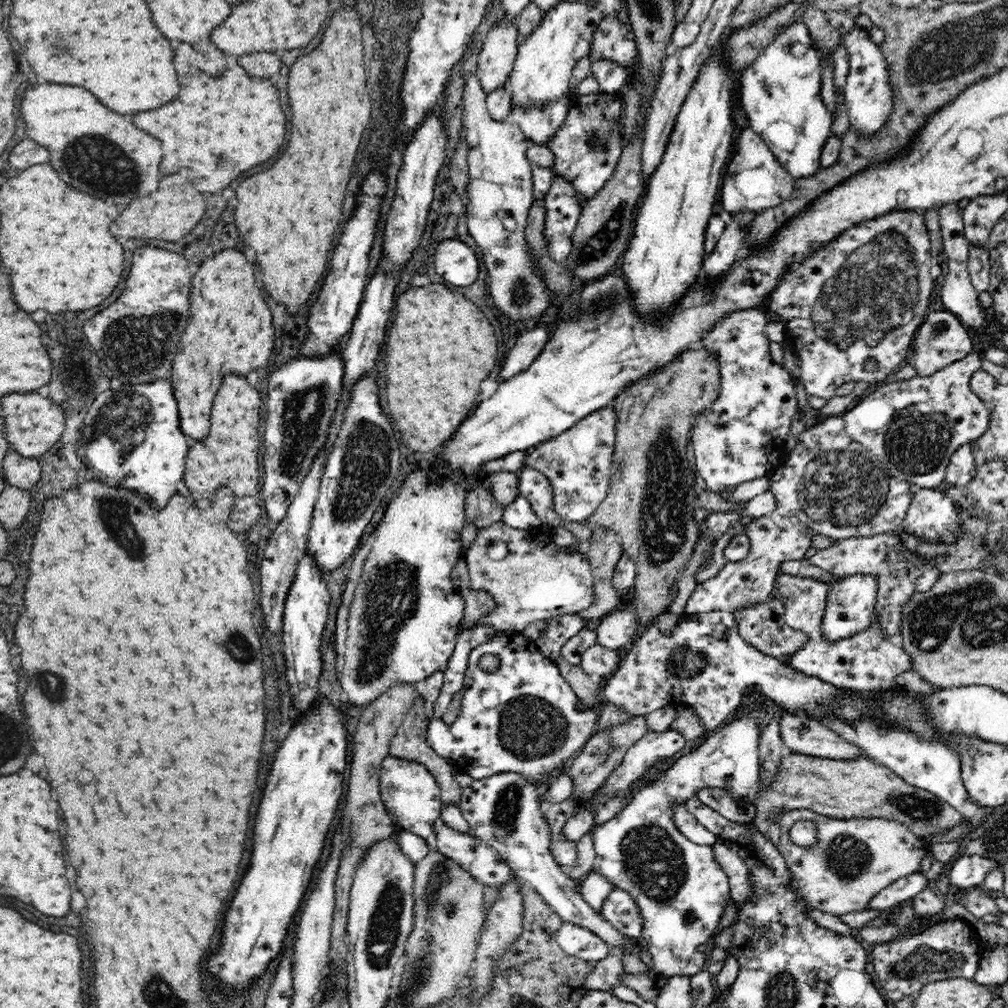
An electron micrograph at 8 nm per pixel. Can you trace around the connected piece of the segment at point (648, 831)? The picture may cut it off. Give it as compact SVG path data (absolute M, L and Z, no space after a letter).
M763 702L752 709L746 716L722 725L693 749L675 757L667 764L665 769L655 773L653 781L646 786L640 786L633 791L633 799L630 799L624 808L612 820L604 824L598 824L593 830L593 842L595 860L593 872L607 879L615 888L630 893L637 901L638 909L642 913L644 928L640 936L643 944L652 954L652 964L647 966L649 971L641 974L622 974L621 985L636 990L640 997L646 1001L659 1004L661 990L671 976L687 976L688 978L697 972L704 970L704 954L696 947L714 938L713 932L720 926L722 914L726 903L730 900L730 888L727 875L723 868L717 864L710 846L699 846L688 840L676 827L672 817L672 806L683 804L686 800L699 796L702 789L723 788L729 790L731 796L737 800L753 801L754 796L760 792L761 766L758 756L757 727L765 715Z

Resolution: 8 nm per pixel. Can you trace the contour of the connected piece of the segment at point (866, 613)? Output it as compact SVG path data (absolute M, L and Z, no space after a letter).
M870 574L844 577L841 581L830 581L825 613L821 620L821 633L828 643L844 640L858 632L864 632L872 622L877 595L877 578Z

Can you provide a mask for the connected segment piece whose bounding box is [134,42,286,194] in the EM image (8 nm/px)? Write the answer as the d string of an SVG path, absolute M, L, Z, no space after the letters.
M182 42L174 50L174 68L178 72L180 94L170 104L164 104L162 108L156 108L150 112L138 112L134 116L134 124L144 132L150 132L162 142L160 170L164 174L174 174L186 168L192 172L188 180L196 186L196 190L214 194L218 190L224 190L234 178L238 178L250 166L256 166L272 158L284 144L286 126L284 126L284 114L278 100L278 90L270 80L248 76L239 63L234 66L228 64L228 68L220 78L212 78L206 72L198 70L192 64L192 60L194 60L192 46Z

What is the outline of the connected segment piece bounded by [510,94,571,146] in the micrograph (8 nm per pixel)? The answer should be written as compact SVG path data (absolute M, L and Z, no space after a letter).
M567 94L557 98L553 103L543 107L511 107L511 121L518 124L522 132L531 140L534 146L547 146L564 122L570 108Z

